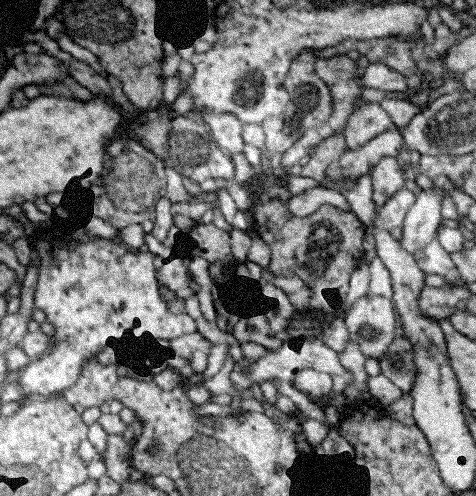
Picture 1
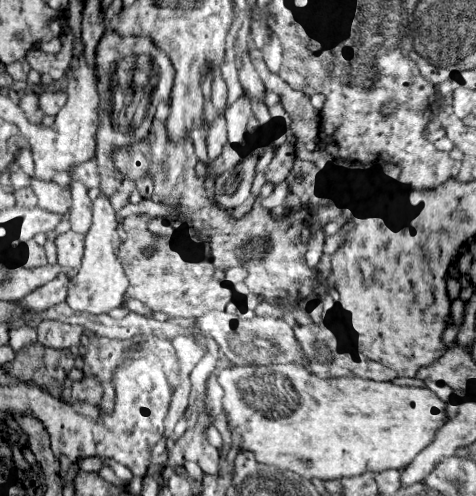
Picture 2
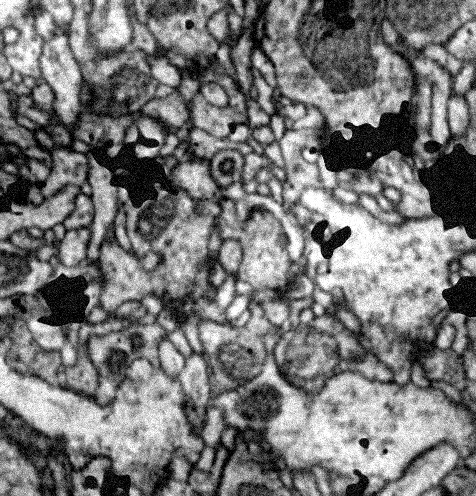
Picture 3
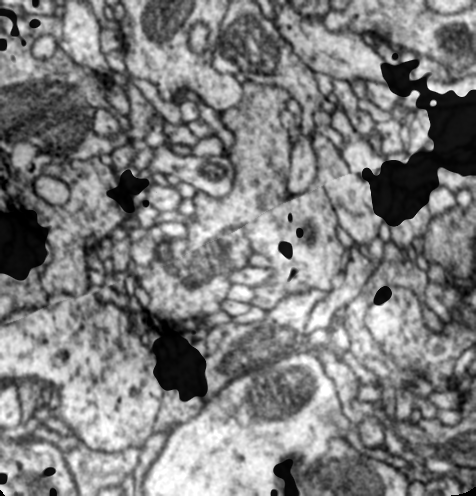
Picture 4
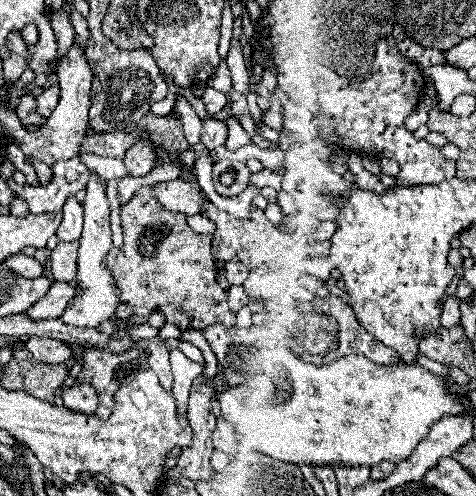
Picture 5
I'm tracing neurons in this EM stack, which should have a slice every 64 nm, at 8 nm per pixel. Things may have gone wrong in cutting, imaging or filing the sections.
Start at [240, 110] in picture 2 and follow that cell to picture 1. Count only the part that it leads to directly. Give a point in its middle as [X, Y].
[254, 336]

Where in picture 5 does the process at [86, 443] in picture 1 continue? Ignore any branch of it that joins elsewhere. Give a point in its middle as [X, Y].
[464, 106]

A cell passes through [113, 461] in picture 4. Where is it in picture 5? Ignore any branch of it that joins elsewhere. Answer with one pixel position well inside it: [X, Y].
[450, 347]

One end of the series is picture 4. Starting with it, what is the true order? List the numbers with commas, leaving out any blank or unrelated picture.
4, 2, 5, 3, 1

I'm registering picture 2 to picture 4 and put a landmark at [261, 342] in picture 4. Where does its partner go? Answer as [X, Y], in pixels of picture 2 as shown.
[254, 339]

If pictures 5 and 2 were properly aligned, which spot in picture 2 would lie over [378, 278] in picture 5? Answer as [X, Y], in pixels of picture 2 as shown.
[373, 307]

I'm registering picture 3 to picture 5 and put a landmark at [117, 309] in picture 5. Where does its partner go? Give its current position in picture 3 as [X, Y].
[115, 295]

